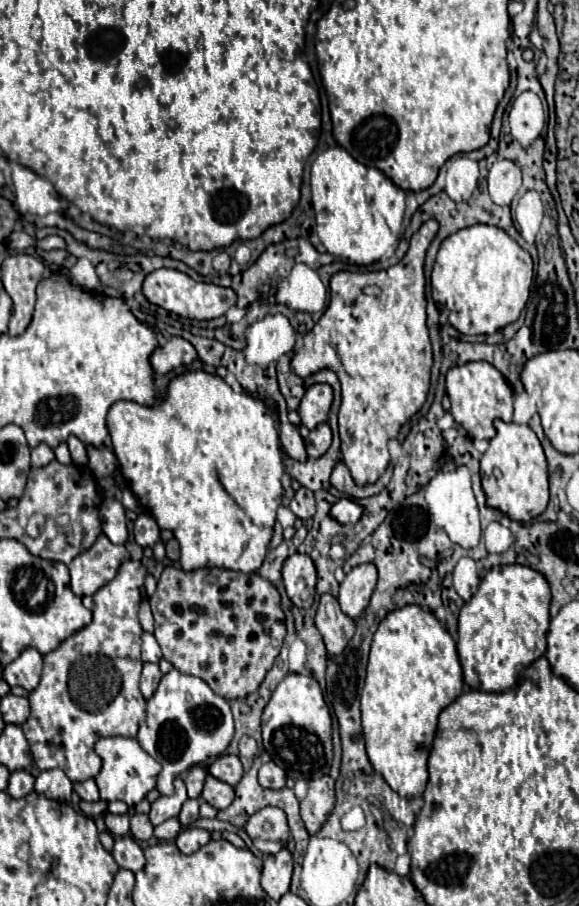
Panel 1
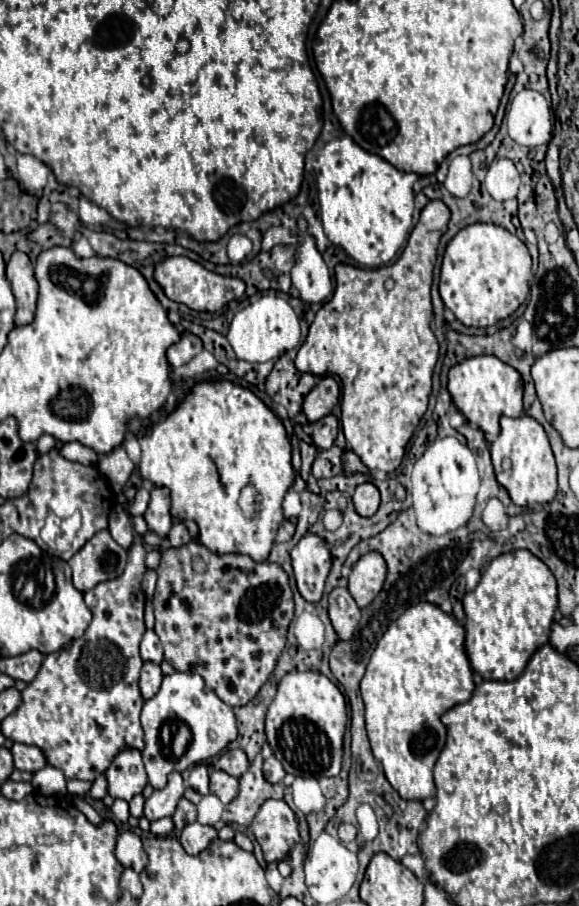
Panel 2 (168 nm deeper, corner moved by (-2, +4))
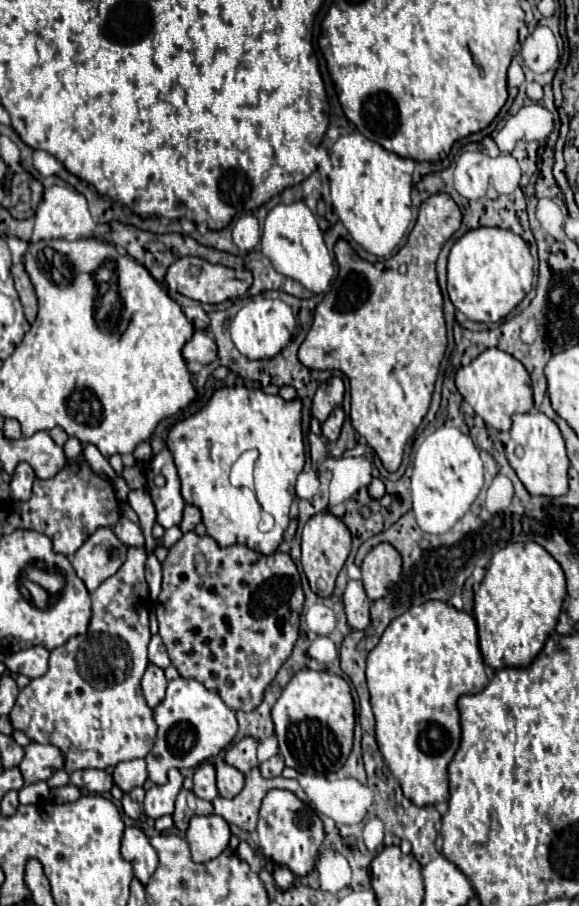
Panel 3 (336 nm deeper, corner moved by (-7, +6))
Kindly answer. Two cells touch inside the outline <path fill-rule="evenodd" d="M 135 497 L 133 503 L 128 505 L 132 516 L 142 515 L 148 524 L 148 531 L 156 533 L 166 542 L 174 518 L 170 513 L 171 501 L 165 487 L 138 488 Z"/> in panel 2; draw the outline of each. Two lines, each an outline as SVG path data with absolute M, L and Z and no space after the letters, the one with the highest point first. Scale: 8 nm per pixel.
M149 487L138 488L135 497L133 503L128 505L129 511L132 516L144 516L144 512L146 511L151 499Z
M150 486L149 490L151 499L143 517L148 524L148 531L156 533L166 542L174 524L174 518L170 513L170 496L165 487Z

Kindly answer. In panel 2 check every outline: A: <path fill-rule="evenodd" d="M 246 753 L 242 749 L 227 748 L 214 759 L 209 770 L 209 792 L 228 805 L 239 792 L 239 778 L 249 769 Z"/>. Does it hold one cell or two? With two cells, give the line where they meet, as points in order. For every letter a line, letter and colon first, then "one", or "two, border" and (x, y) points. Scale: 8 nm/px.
A: two, border (211, 767), (224, 770), (238, 778)

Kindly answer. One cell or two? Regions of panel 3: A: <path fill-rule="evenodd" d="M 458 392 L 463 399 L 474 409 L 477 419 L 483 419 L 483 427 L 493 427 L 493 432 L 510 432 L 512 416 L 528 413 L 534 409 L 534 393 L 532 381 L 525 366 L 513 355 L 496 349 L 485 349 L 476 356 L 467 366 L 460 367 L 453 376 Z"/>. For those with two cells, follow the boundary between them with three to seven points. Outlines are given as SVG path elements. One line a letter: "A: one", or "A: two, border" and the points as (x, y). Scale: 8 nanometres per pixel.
A: one

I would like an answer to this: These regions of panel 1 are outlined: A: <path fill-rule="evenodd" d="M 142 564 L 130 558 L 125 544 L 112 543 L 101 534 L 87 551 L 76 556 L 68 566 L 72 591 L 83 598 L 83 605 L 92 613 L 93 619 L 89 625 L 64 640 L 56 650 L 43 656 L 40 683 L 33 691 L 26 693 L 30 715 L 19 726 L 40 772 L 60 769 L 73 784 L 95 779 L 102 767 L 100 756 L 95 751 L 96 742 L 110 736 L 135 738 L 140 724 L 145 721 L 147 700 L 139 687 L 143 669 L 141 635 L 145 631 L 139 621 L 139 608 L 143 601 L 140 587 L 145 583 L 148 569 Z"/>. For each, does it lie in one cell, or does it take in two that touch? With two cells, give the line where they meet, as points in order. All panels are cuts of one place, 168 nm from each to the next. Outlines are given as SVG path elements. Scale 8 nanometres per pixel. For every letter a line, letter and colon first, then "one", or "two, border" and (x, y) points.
A: two, border (129, 557), (119, 565), (116, 574), (110, 580), (92, 594), (88, 594), (83, 598)

